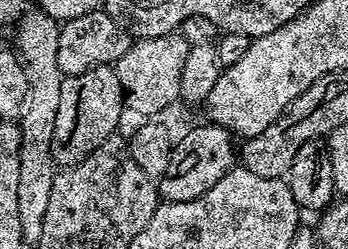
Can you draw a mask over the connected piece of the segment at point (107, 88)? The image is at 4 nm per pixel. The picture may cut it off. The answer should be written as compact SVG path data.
M103 64L82 74L63 77L62 95L58 98L58 115L54 118L52 159L60 166L82 162L119 129L116 127L120 124L123 112L126 112L124 91L115 67Z

